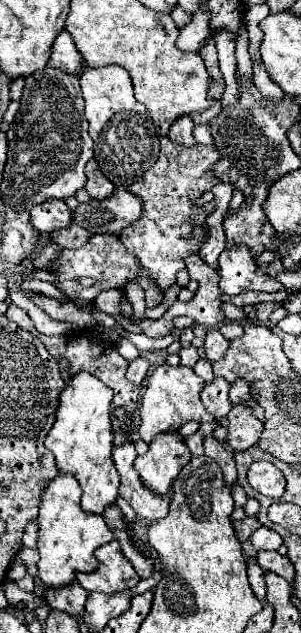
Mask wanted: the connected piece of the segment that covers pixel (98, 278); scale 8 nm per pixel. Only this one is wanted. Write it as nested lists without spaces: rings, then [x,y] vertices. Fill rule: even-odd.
[[[113,234],[91,236],[83,248],[63,250],[63,254],[59,256],[55,266],[57,266],[55,272],[57,272],[57,280],[59,280],[57,288],[69,298],[81,298],[85,302],[93,302],[99,292],[109,290],[109,288],[123,288],[129,280],[139,280],[141,288],[145,290],[145,300],[147,300],[149,308],[157,306],[163,298],[163,292],[157,290],[157,286],[153,286],[153,282],[149,282],[149,278],[145,280],[145,278],[141,278],[141,274],[137,274],[137,258],[133,258],[133,254],[129,254],[121,246],[121,240]],[[79,276],[89,276],[95,280],[95,284],[91,288],[85,288],[85,286],[75,282],[75,278],[79,278]]]

